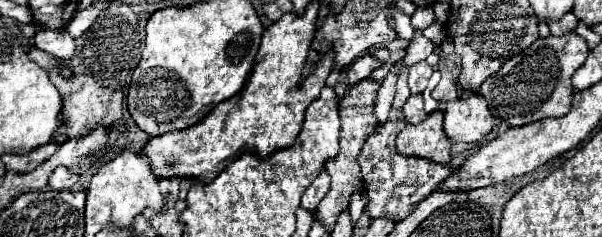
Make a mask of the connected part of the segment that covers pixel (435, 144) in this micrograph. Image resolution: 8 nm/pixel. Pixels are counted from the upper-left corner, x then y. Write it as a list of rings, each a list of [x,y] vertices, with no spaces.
[[[438,110],[416,126],[406,124],[396,140],[398,152],[402,156],[418,156],[448,166],[452,160],[450,140],[446,140],[442,120],[444,114]]]

